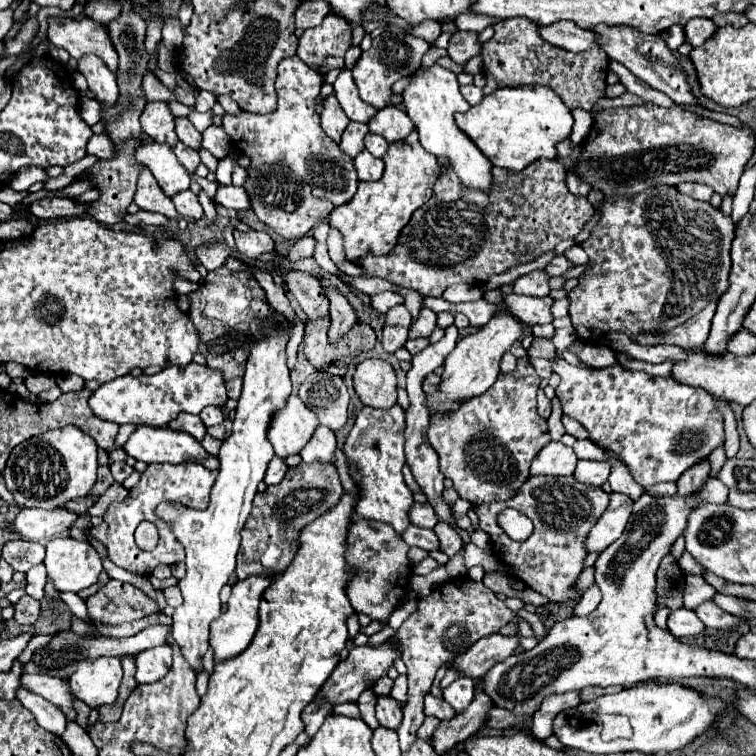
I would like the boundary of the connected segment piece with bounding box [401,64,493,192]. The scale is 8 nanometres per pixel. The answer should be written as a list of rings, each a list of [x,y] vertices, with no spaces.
[[[433,64],[429,68],[419,68],[411,76],[411,82],[407,84],[407,88],[403,90],[401,96],[403,96],[403,106],[405,106],[407,116],[415,122],[421,146],[427,152],[435,154],[437,158],[449,160],[453,170],[457,172],[457,176],[461,178],[461,182],[465,186],[485,190],[485,192],[491,190],[491,186],[493,186],[493,178],[491,178],[493,164],[487,162],[487,158],[481,154],[481,150],[469,140],[467,134],[463,134],[457,128],[457,124],[453,120],[455,112],[465,112],[465,110],[471,108],[459,92],[457,76],[451,70],[445,70],[439,64]]]

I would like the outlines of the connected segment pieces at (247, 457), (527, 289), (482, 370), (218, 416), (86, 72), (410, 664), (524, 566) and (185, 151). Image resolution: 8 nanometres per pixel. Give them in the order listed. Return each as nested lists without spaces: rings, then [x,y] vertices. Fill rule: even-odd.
[[[285,330],[265,332],[249,352],[243,376],[243,394],[237,400],[239,404],[233,420],[233,432],[227,440],[223,440],[219,452],[221,466],[211,490],[209,508],[197,512],[183,506],[169,506],[167,502],[161,502],[161,506],[157,506],[157,514],[171,524],[173,534],[187,552],[187,574],[177,584],[183,594],[183,604],[175,608],[171,632],[173,640],[181,648],[181,654],[197,672],[203,668],[201,658],[209,648],[209,624],[221,614],[221,586],[225,586],[235,572],[235,556],[241,544],[239,532],[251,512],[251,500],[257,494],[257,486],[265,476],[267,464],[275,456],[273,446],[267,440],[267,428],[273,412],[285,406],[285,400],[291,394],[285,356],[287,342],[289,334]]]
[[[535,270],[523,278],[517,278],[513,282],[513,294],[525,294],[525,296],[537,296],[543,298],[549,294],[549,276],[545,270]]]
[[[501,312],[495,318],[491,318],[491,322],[485,324],[477,334],[457,340],[455,350],[445,358],[441,384],[439,384],[437,392],[425,394],[425,404],[427,404],[429,414],[433,416],[433,414],[455,412],[461,408],[461,404],[465,400],[485,394],[499,376],[499,360],[501,360],[503,352],[507,352],[511,348],[511,344],[521,338],[521,334],[523,334],[521,322],[513,314]]]
[[[217,406],[205,408],[199,416],[201,416],[201,420],[203,420],[205,426],[213,426],[213,424],[221,424],[221,422],[223,422],[223,412],[221,412],[221,408],[217,408]]]
[[[87,54],[85,58],[79,60],[77,70],[87,78],[89,90],[95,92],[99,104],[111,106],[111,104],[117,102],[119,90],[117,90],[115,74],[105,66],[105,62],[101,62],[101,58]]]
[[[467,576],[449,580],[419,600],[417,612],[411,614],[395,634],[409,678],[409,698],[403,706],[403,722],[397,728],[401,750],[409,750],[409,746],[415,742],[415,732],[421,726],[423,698],[431,690],[437,670],[443,664],[449,666],[457,654],[465,652],[479,638],[497,632],[513,616],[515,612],[511,612],[505,602],[501,602],[483,582],[473,582]]]
[[[539,474],[539,476],[529,476],[525,486],[521,486],[521,490],[517,490],[517,494],[513,498],[509,498],[509,502],[487,502],[485,506],[477,506],[475,514],[479,516],[479,528],[483,532],[487,532],[491,542],[493,542],[493,554],[503,564],[511,566],[513,576],[519,578],[527,588],[547,596],[551,602],[565,604],[569,600],[579,600],[581,598],[581,594],[573,586],[577,584],[577,578],[583,570],[583,562],[587,558],[585,538],[587,538],[589,530],[597,524],[597,520],[601,518],[601,514],[607,506],[609,506],[609,494],[601,486],[585,486],[583,482],[577,482],[573,476],[569,476],[569,478],[549,478],[549,476]],[[503,508],[515,508],[515,510],[521,510],[525,516],[529,516],[531,522],[535,524],[533,536],[527,538],[525,542],[511,540],[501,530],[501,526],[497,524],[497,514]]]
[[[177,142],[177,146],[173,146],[173,152],[175,152],[175,156],[179,158],[179,162],[189,170],[189,172],[195,172],[197,170],[197,166],[199,166],[199,154],[193,150],[193,148],[189,148],[189,146],[185,146],[183,142]]]

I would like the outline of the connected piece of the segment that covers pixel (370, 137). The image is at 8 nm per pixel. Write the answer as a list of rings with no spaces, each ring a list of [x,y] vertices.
[[[367,134],[365,136],[365,148],[373,154],[373,156],[377,156],[377,158],[383,158],[385,156],[385,152],[387,152],[387,148],[389,148],[389,144],[385,142],[385,138],[381,138],[379,134]]]

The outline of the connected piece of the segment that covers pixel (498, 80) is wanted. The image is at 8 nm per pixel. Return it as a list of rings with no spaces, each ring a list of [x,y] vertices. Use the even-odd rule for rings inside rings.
[[[507,18],[505,22],[495,24],[495,36],[483,44],[483,76],[487,80],[483,92],[491,94],[503,86],[549,86],[555,94],[561,96],[569,110],[583,108],[591,110],[593,104],[605,96],[607,88],[607,70],[609,58],[601,48],[585,50],[581,54],[573,54],[561,50],[557,46],[549,46],[539,34],[537,24],[527,18]]]

